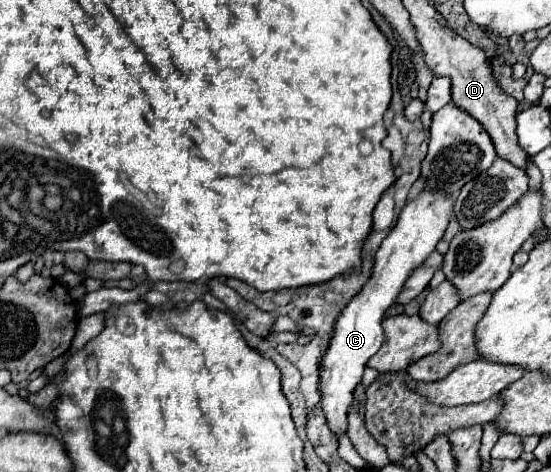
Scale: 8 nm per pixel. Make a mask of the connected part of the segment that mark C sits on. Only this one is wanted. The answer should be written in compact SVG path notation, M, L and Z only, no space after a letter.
M421 191L411 203L407 203L399 213L397 225L383 239L375 255L371 277L365 281L361 291L349 301L345 311L341 311L339 319L335 321L331 345L325 355L321 373L321 393L323 393L321 407L333 433L347 429L347 411L349 405L353 403L353 389L363 377L367 359L375 351L379 351L383 343L381 321L385 317L385 311L397 301L397 295L399 291L403 291L403 285L409 279L411 271L415 271L421 263L425 263L425 259L435 251L435 245L441 241L447 229L451 211L453 211L451 199L443 193Z

